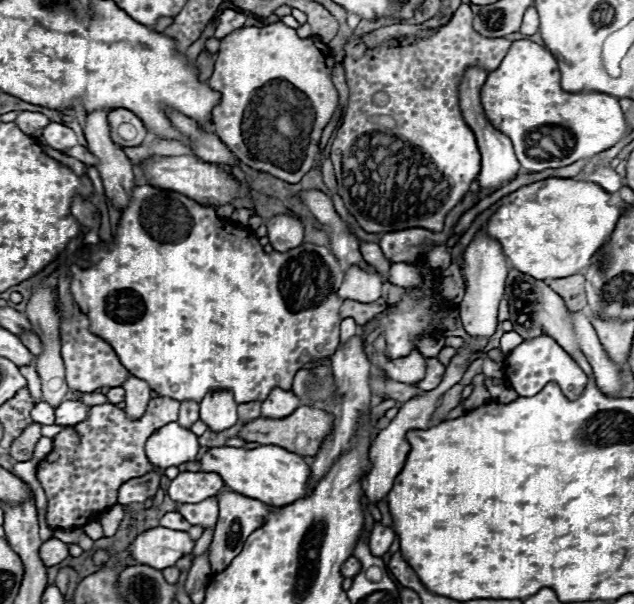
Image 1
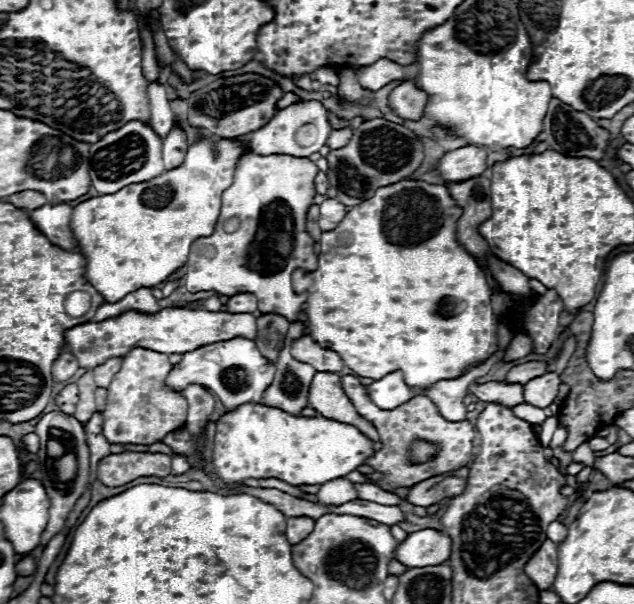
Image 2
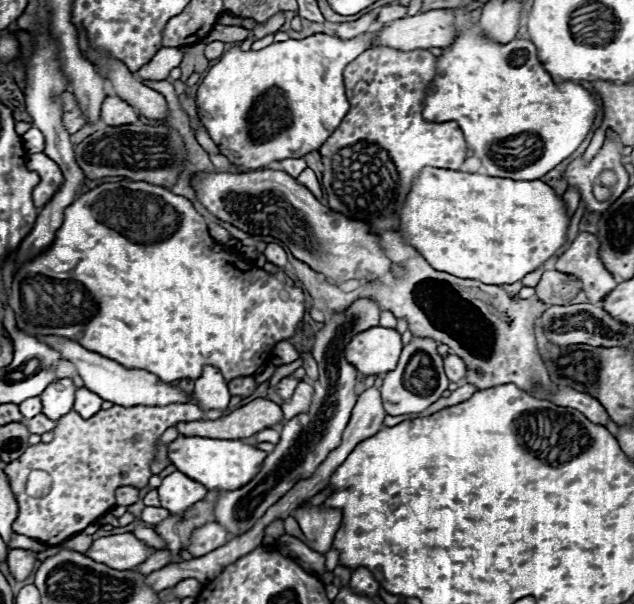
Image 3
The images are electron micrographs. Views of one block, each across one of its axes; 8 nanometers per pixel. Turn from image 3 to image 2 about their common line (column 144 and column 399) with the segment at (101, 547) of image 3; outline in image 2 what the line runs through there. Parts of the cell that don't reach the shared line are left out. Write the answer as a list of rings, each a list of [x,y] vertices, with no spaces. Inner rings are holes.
[[[434,528],[418,530],[408,534],[408,538],[396,546],[394,558],[408,568],[426,568],[444,564],[450,558],[452,540]]]

